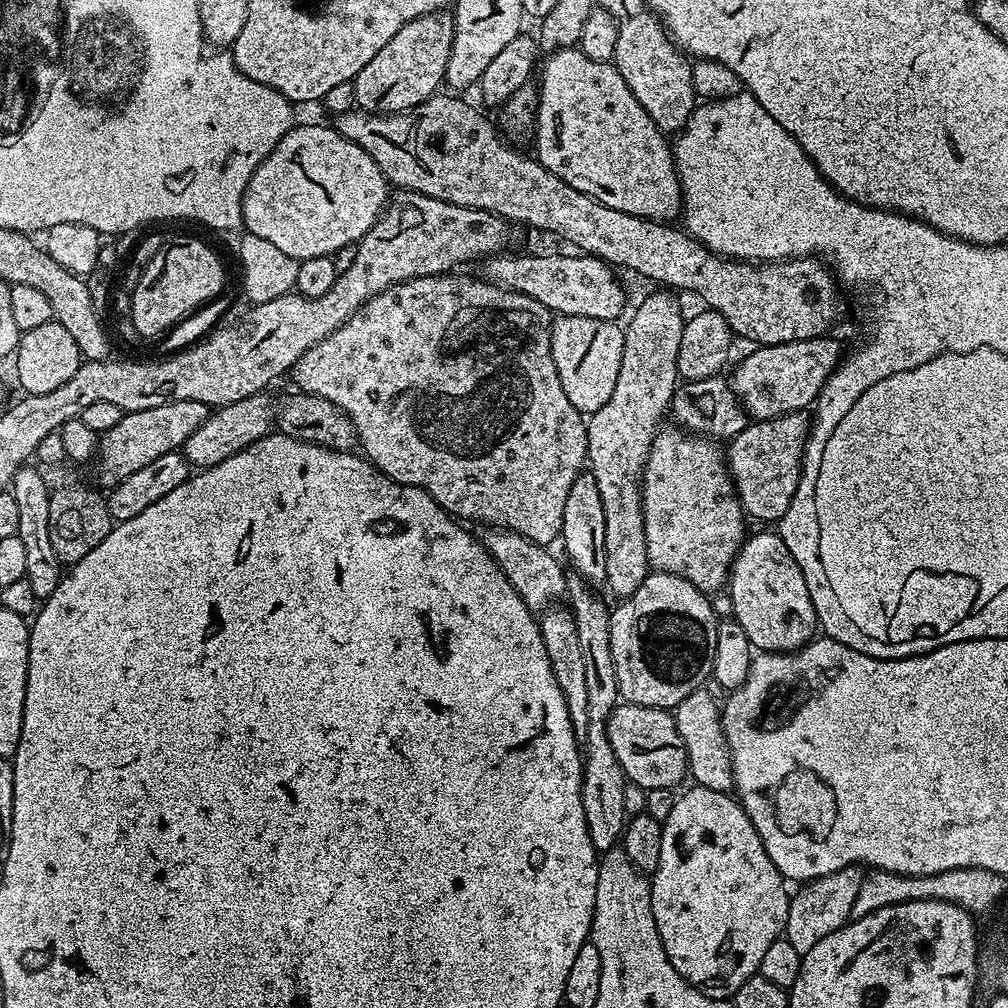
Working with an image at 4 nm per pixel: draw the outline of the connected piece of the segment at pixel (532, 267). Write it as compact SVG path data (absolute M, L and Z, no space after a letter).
M497 254L483 261L483 279L499 288L509 288L511 292L526 294L526 298L534 298L534 302L542 302L549 313L556 316L581 316L582 318L598 318L599 320L619 321L624 312L624 288L616 281L611 267L597 256L572 254L576 256L508 256Z

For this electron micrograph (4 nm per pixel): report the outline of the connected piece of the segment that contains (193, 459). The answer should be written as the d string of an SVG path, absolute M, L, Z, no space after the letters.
M261 394L242 398L242 402L227 404L215 409L190 438L186 438L182 449L189 465L196 470L210 470L226 458L238 454L238 450L246 450L254 442L258 442L263 436L269 435L274 428L274 404L267 400L267 395Z

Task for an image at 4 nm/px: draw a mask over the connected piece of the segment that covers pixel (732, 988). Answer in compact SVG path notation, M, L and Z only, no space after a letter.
M692 786L689 792L677 795L670 818L662 821L662 854L650 883L654 922L670 966L690 986L715 1000L732 998L748 978L757 975L770 942L784 936L790 899L789 889L784 889L786 881L770 862L754 822L739 799L729 793Z

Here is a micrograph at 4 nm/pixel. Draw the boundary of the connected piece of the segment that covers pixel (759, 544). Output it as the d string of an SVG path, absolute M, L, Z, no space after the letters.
M756 532L747 537L736 561L732 563L730 579L726 592L732 595L731 615L746 630L746 638L753 649L760 652L796 652L813 639L818 632L818 621L814 602L810 602L810 590L806 590L806 578L798 562L794 562L794 554L786 550L786 542L775 532Z

